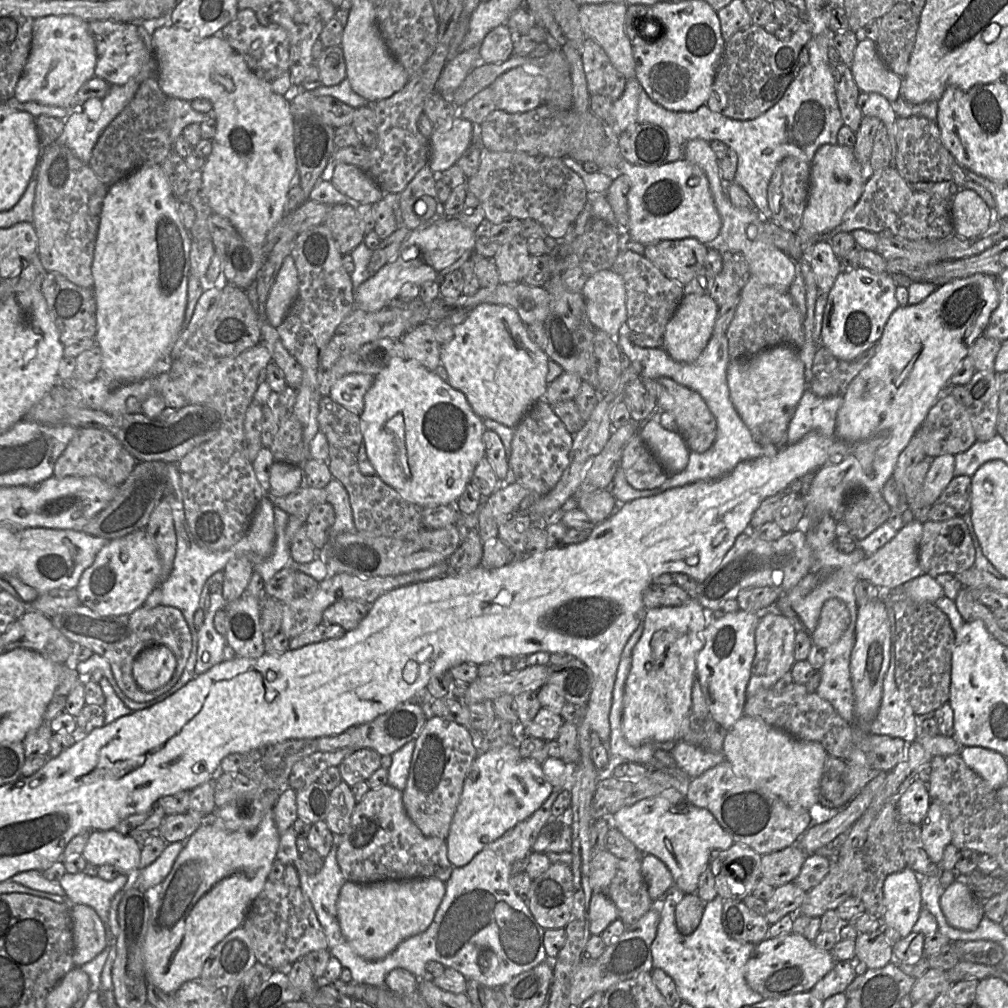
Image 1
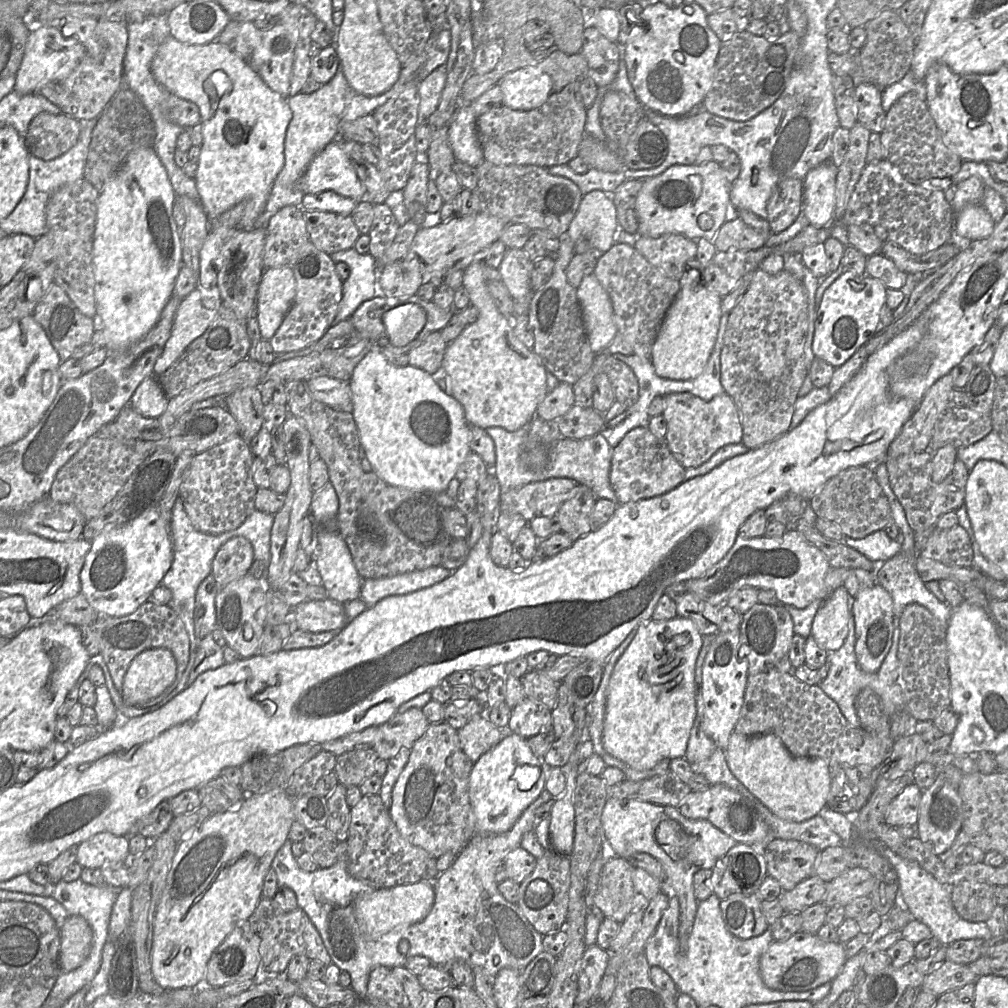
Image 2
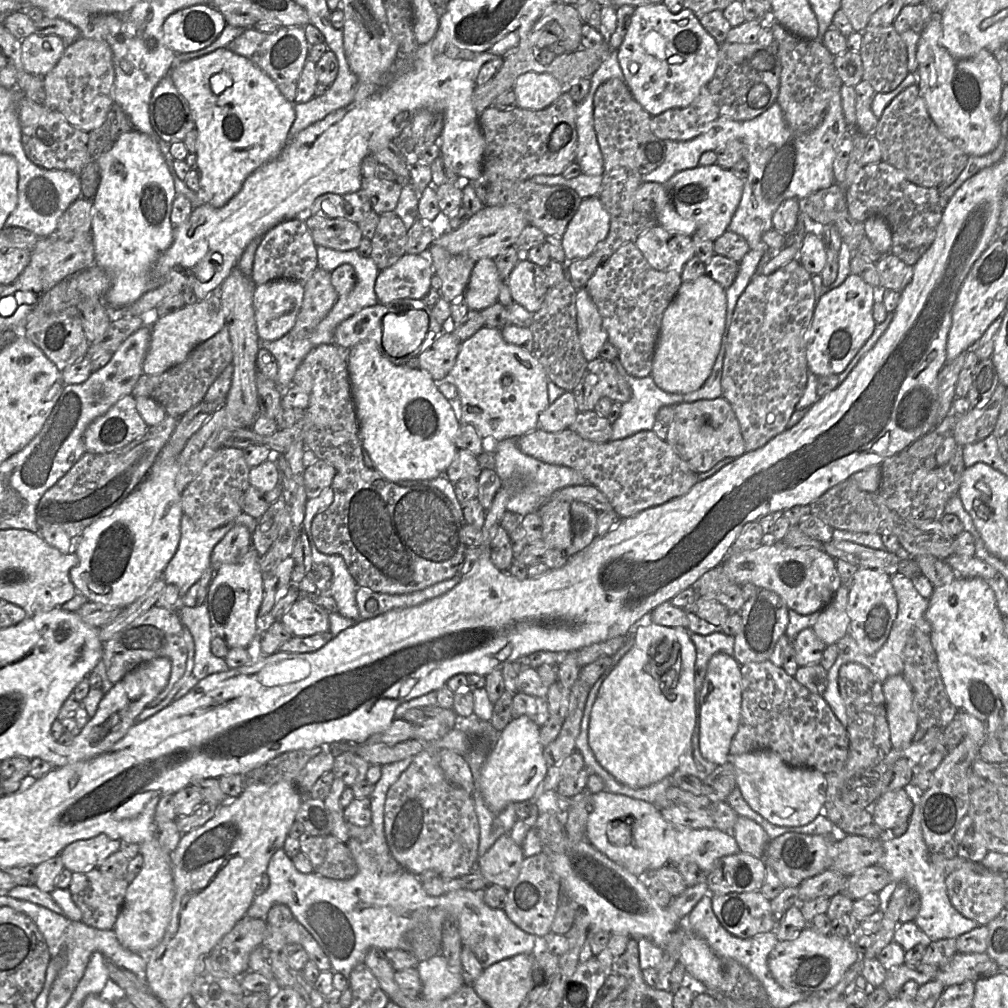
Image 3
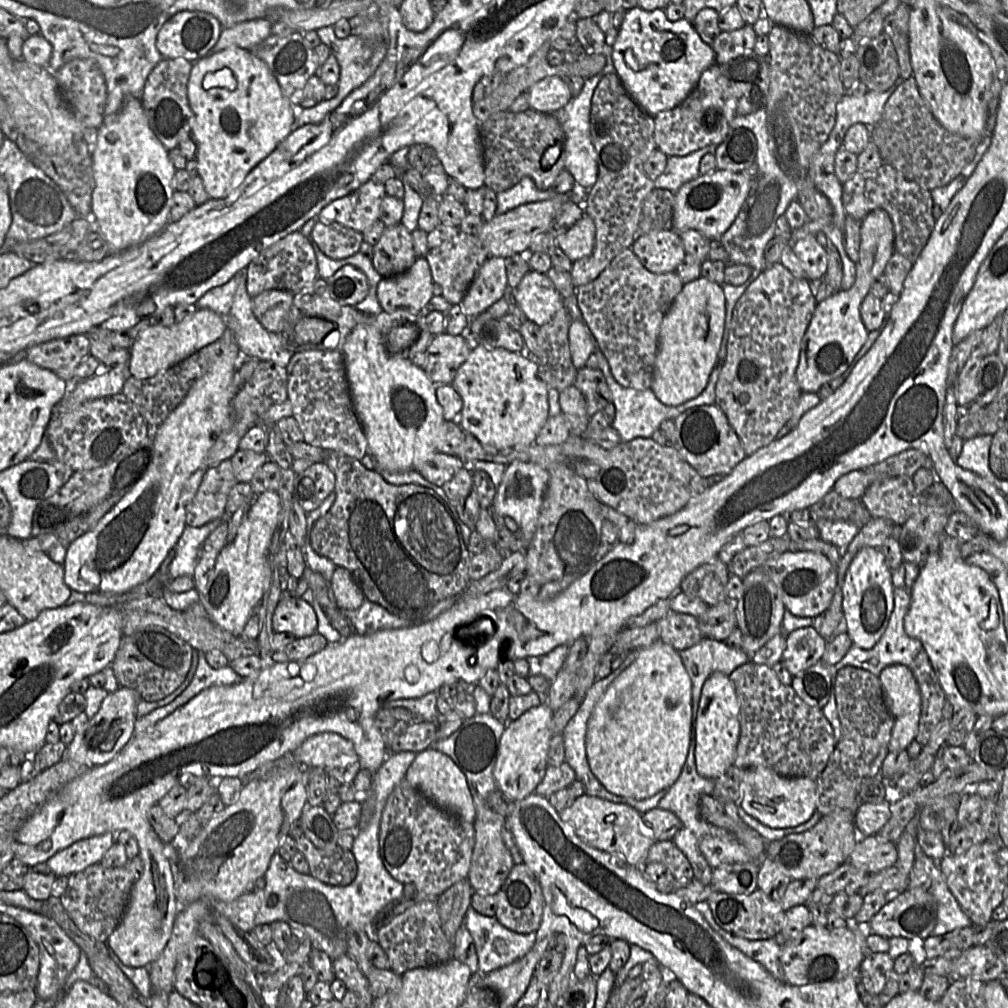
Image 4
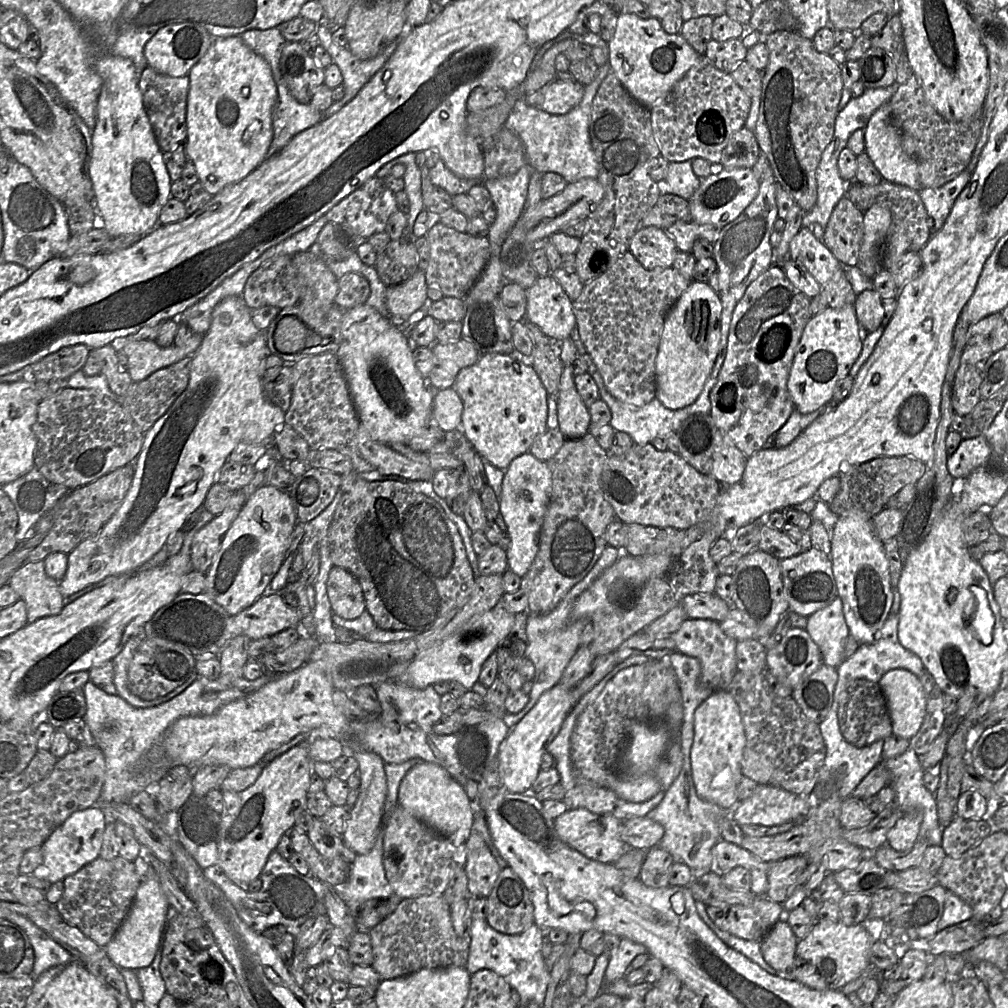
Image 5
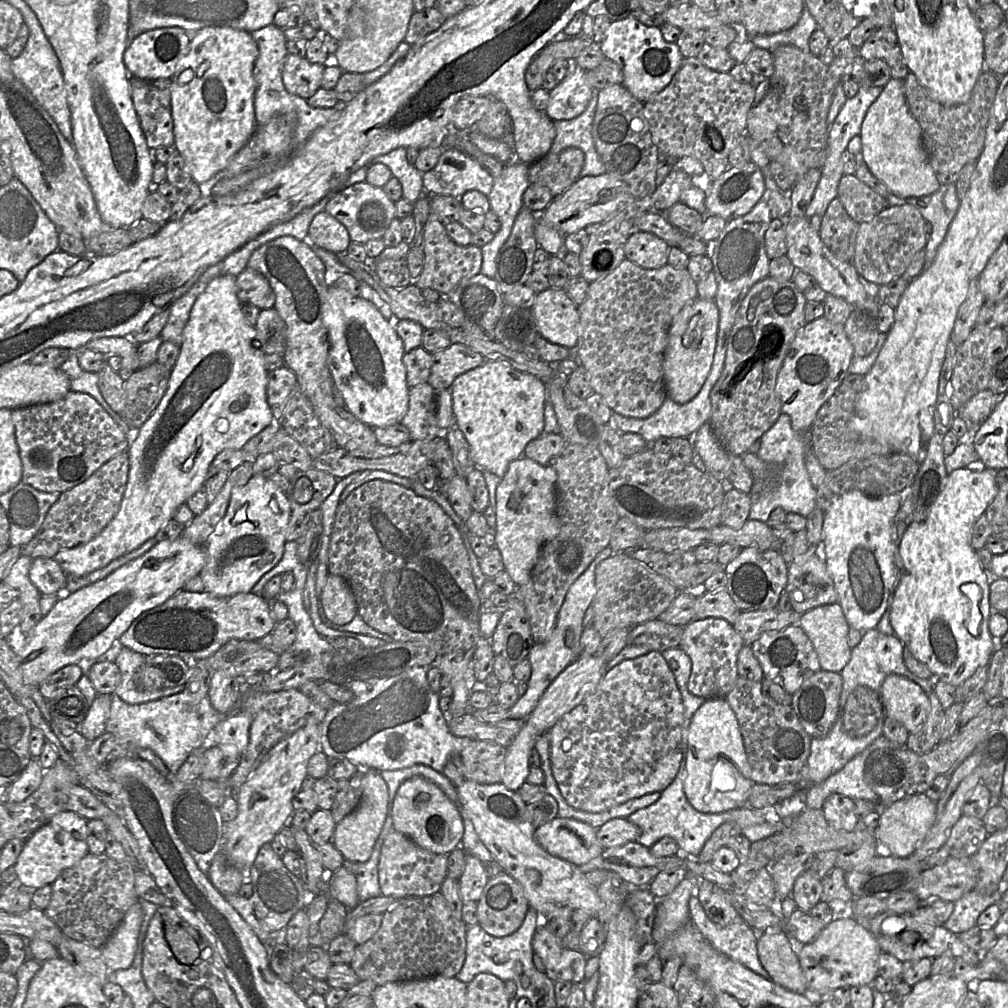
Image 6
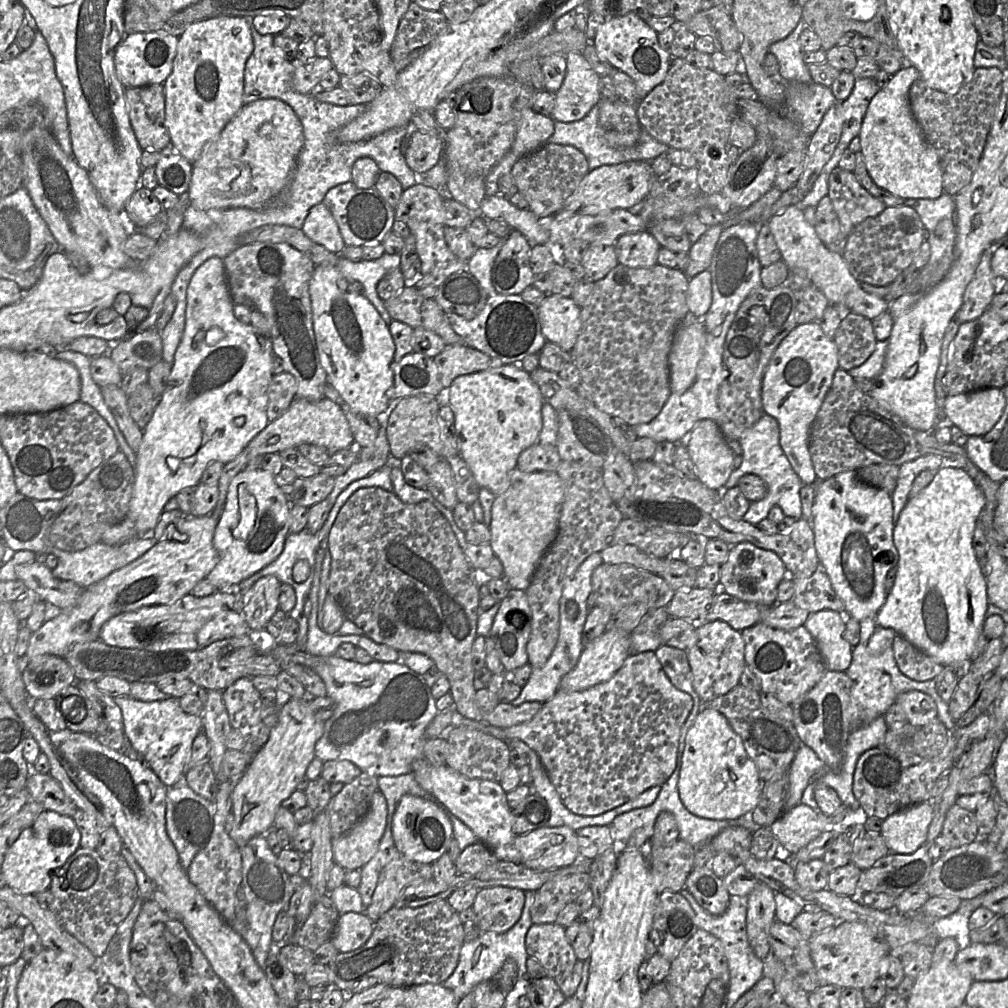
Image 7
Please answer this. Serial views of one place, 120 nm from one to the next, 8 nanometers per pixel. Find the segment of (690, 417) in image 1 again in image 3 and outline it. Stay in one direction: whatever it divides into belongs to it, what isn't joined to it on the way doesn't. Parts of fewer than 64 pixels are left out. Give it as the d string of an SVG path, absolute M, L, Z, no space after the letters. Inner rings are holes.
M724 397L669 406L673 406L674 415L668 427L666 441L694 472L706 472L724 458L738 458L746 452L739 422L730 403Z

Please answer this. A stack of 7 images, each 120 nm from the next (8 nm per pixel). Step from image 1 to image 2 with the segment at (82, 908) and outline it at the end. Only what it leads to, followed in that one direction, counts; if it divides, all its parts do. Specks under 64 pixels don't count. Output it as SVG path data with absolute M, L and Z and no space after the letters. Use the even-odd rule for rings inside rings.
M68 915L60 929L58 964L61 971L71 971L80 966L91 949L92 930L85 918Z

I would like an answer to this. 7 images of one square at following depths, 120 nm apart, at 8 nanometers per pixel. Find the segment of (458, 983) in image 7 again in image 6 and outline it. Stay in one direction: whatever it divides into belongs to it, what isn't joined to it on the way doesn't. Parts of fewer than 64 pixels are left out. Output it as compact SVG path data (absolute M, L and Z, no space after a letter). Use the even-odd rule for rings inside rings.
M530 907L525 920L521 927L512 933L511 935L505 937L494 937L485 932L479 924L468 926L466 933L466 958L464 964L456 976L462 982L468 984L474 977L479 973L490 973L504 982L507 980L512 980L515 982L516 987L519 989L519 994L523 993L523 990L528 990L528 987L522 985L522 977L526 976L529 978L530 983L534 986L542 988L543 992L548 993L547 983L554 983L546 973L539 972L533 963L533 948L532 939L537 930L537 919L538 912ZM521 962L523 969L521 973L515 971L515 963Z

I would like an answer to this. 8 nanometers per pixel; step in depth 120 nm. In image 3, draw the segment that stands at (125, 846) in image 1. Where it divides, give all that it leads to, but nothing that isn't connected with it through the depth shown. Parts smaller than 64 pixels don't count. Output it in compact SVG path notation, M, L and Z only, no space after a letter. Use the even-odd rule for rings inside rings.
M100 834L69 844L59 856L65 869L78 873L99 868L110 855L119 849L120 840L113 840L106 834Z

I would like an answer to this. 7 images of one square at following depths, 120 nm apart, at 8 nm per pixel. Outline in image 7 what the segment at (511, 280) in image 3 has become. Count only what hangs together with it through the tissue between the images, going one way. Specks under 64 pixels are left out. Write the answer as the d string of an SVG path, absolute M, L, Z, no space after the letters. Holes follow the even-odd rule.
M547 294L538 307L541 331L546 340L571 352L581 330L580 310L572 297Z

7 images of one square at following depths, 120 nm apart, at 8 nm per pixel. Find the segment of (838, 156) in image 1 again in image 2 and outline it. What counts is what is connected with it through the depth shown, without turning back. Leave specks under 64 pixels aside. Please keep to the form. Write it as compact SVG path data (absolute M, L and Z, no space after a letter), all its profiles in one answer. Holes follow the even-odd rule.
M829 160L811 169L803 180L803 212L814 227L824 228L834 221L837 172Z

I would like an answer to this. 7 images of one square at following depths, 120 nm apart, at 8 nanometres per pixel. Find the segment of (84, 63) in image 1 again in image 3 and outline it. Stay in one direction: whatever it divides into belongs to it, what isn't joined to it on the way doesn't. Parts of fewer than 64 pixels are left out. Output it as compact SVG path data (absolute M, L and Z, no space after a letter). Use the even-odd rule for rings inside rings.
M31 34L21 43L24 69L33 75L44 77L58 63L67 44L57 35Z

